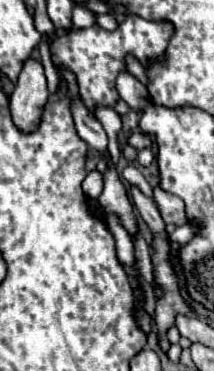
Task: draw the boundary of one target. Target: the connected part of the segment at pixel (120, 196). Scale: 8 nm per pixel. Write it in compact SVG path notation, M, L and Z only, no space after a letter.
M110 166L108 172L104 172L104 192L100 194L98 202L104 212L116 212L122 218L122 224L126 226L130 236L138 230L134 208L128 200L128 192L126 192L118 172L114 172L114 166Z

